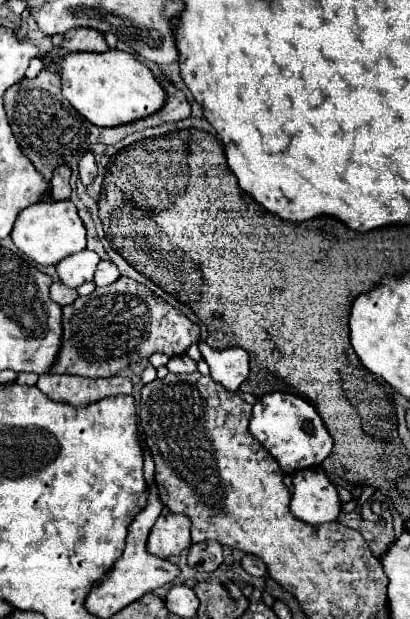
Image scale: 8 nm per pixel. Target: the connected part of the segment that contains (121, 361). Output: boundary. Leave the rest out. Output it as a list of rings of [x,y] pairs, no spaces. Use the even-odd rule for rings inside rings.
[[[121,276],[111,286],[95,288],[89,296],[79,296],[63,308],[61,348],[51,366],[51,374],[109,378],[155,352],[167,354],[169,358],[187,354],[187,348],[197,344],[199,338],[199,324],[155,296],[145,284]]]

